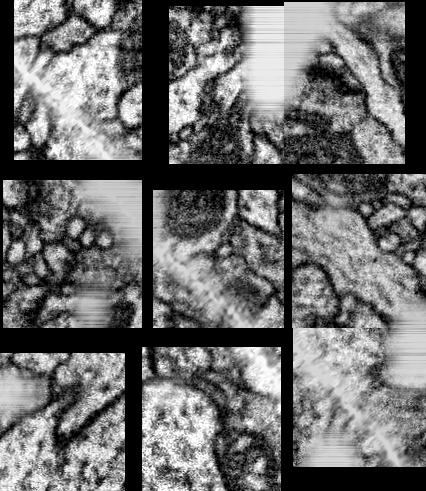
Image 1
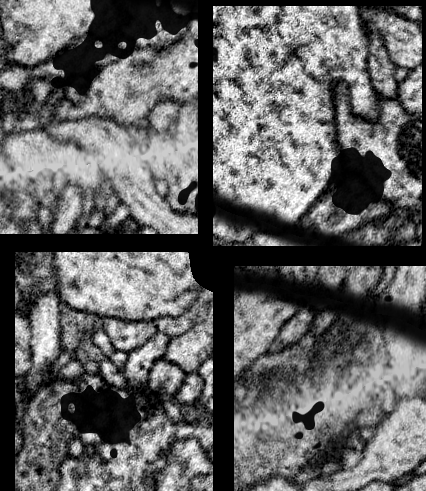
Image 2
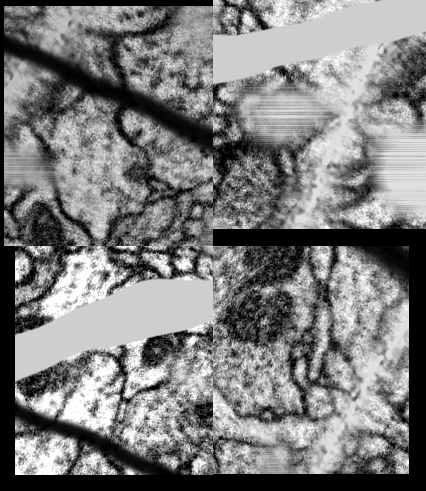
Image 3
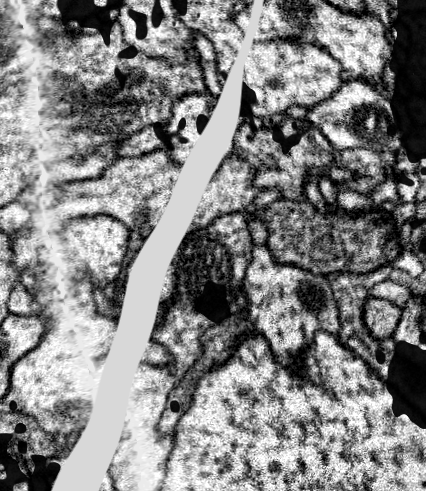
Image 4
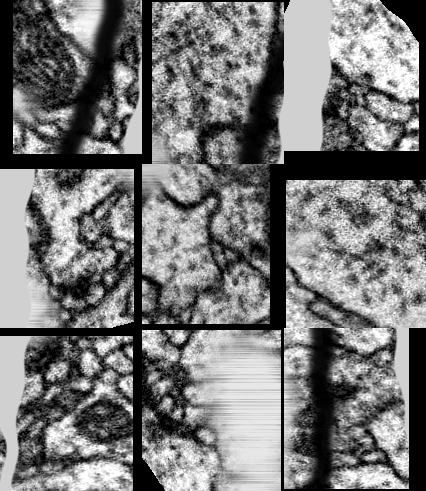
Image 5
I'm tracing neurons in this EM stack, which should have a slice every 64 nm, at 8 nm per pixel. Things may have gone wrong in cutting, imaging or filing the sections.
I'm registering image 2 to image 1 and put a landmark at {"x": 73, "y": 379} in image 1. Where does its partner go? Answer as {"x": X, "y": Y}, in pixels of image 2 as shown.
{"x": 376, "y": 107}

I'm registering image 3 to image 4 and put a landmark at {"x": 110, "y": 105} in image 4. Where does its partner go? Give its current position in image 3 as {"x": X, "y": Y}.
{"x": 274, "y": 259}

